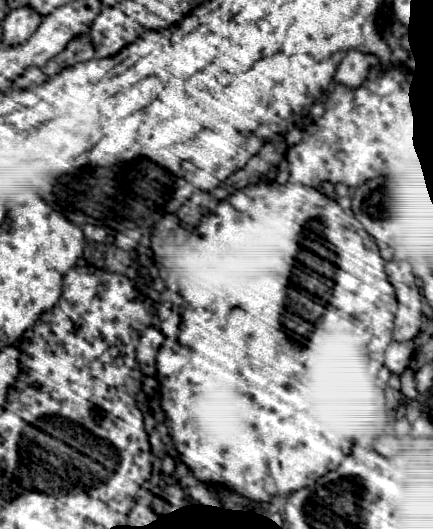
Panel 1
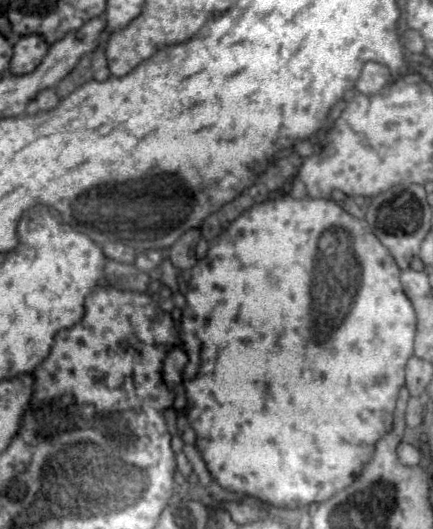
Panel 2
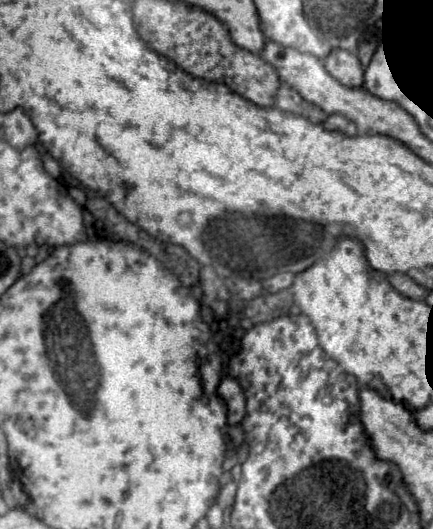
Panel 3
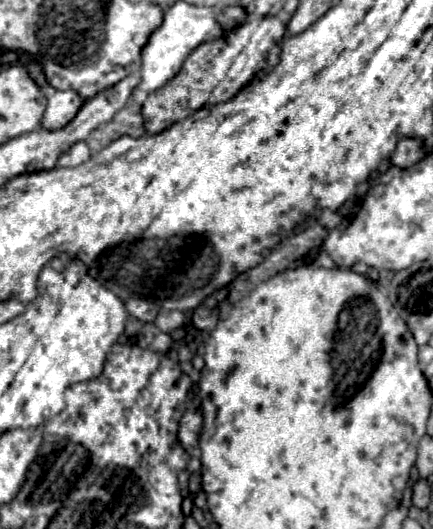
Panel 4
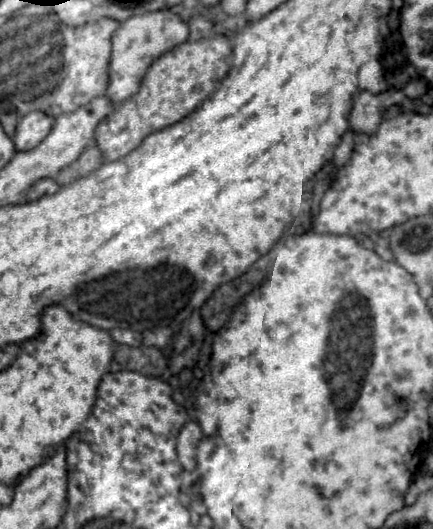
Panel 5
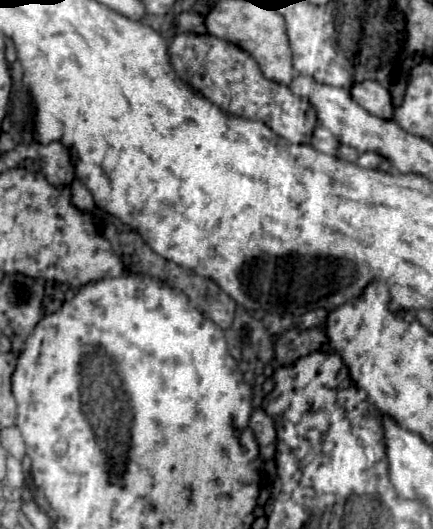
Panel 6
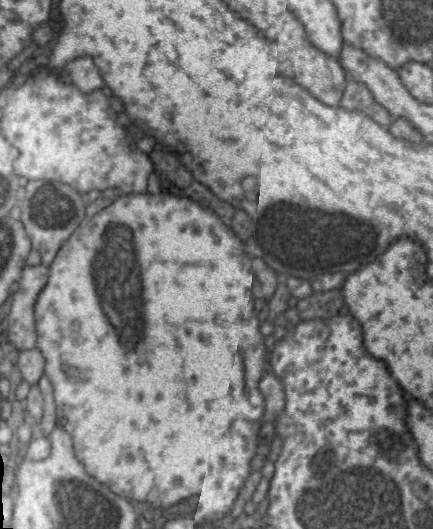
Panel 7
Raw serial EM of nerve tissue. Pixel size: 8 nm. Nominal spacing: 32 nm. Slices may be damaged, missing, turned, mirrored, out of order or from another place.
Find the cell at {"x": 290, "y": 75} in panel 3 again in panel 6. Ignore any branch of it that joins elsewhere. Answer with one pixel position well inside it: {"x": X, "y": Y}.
{"x": 335, "y": 110}

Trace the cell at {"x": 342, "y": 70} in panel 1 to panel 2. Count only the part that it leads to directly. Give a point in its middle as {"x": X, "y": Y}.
{"x": 375, "y": 76}

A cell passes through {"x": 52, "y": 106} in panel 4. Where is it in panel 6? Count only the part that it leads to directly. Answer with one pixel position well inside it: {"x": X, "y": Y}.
{"x": 371, "y": 97}

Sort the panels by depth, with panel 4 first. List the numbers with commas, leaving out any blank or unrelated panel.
4, 2, 7, 1, 3, 5, 6

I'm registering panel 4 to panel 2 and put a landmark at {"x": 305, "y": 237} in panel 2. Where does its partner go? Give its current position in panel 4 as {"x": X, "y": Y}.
{"x": 327, "y": 309}

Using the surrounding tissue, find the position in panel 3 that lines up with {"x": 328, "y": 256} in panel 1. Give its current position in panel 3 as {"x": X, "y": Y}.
{"x": 48, "y": 313}

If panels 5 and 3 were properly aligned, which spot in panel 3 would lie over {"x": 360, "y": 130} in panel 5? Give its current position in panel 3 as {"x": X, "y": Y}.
{"x": 29, "y": 147}

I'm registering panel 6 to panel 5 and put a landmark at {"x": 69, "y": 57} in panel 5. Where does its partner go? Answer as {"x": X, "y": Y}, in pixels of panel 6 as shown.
{"x": 330, "y": 33}

